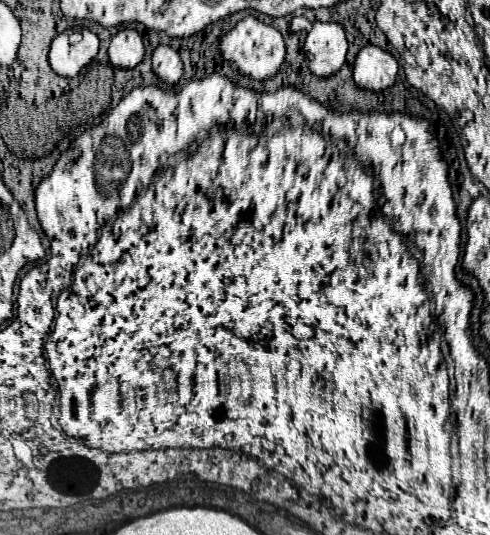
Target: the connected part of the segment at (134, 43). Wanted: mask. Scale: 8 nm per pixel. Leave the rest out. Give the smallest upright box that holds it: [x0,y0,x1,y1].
[108,30,144,68]

